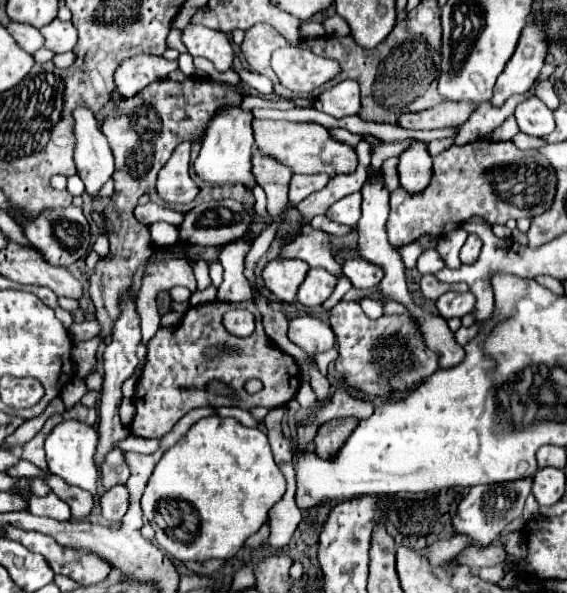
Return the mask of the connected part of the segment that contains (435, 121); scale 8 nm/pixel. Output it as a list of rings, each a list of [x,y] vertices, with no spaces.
[[[443,102],[435,108],[405,114],[399,118],[399,124],[403,128],[411,130],[431,130],[431,128],[445,128],[445,126],[461,126],[467,122],[467,118],[477,110],[477,104],[473,102]]]

